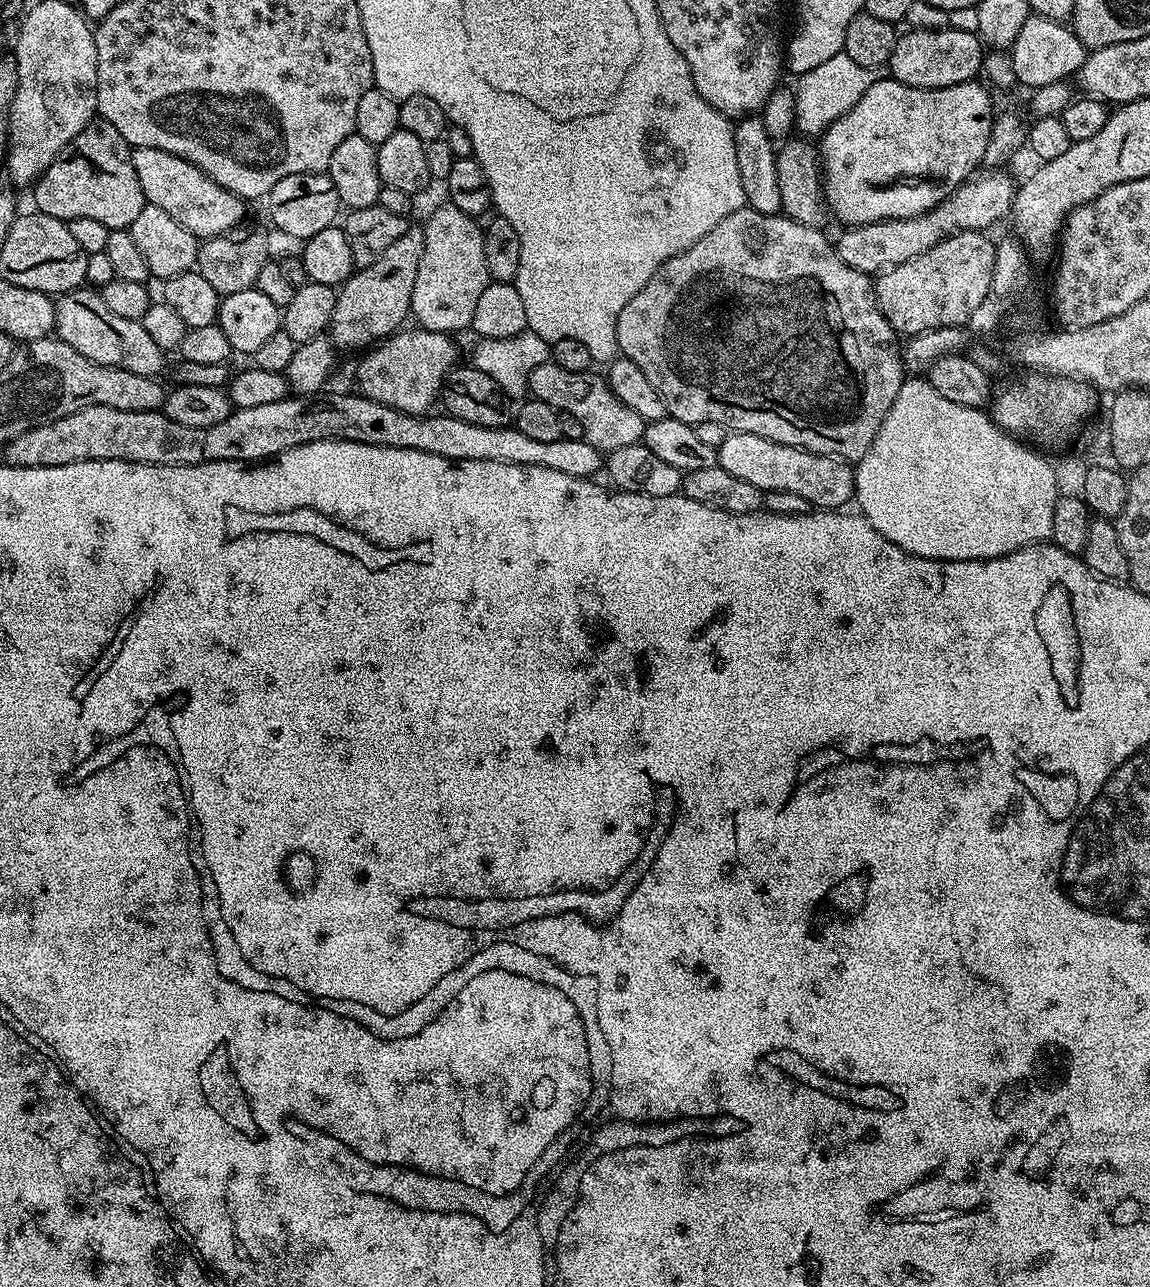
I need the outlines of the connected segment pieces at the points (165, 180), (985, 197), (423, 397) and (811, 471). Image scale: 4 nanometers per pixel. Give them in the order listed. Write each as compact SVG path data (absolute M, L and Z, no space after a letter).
M132 148L132 161L145 201L166 210L174 222L186 226L186 230L190 230L196 237L207 238L231 233L235 229L232 227L243 218L245 201L230 190L218 186L218 182L211 180L189 160L157 148Z
M988 170L960 185L952 195L935 204L921 216L901 220L879 220L873 224L858 224L843 229L840 241L834 247L842 262L859 272L880 274L898 264L910 262L930 250L940 240L954 235L960 229L988 230L991 224L1007 217L1016 199L1017 181L1007 171Z
M412 326L409 332L397 331L383 342L377 343L373 351L356 368L356 384L359 395L370 398L374 402L382 402L382 406L390 406L394 410L402 410L411 416L423 416L429 411L432 403L437 403L441 395L444 380L452 371L456 360L456 344L446 332L431 332L419 326Z
M732 432L718 449L718 463L721 468L730 470L734 478L742 478L742 482L750 482L750 486L758 486L764 493L791 490L806 498L806 502L810 502L816 510L843 509L844 503L851 501L856 491L853 469L845 461L834 456L807 452L805 448L786 446L758 434Z

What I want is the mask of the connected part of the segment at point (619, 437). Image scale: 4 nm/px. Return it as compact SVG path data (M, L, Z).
M549 362L538 366L538 370L530 374L528 392L535 399L554 406L557 412L565 412L578 418L585 431L584 439L600 449L601 453L607 454L618 450L618 446L641 443L644 438L645 420L634 414L630 406L622 406L622 402L614 398L607 379L603 375L595 376L594 373L592 370L586 372L562 370L562 366Z

